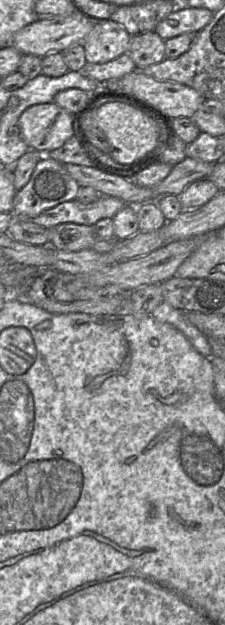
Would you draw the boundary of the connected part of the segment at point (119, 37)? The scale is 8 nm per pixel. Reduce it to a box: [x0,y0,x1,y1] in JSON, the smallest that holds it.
[84,19,131,63]

